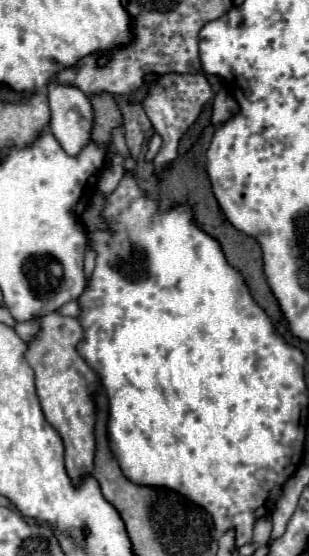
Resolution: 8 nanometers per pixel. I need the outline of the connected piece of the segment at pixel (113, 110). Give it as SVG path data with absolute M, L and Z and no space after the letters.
M108 92L90 96L94 106L94 124L92 124L92 140L94 142L110 142L110 130L122 124L120 110L114 102L114 96Z

